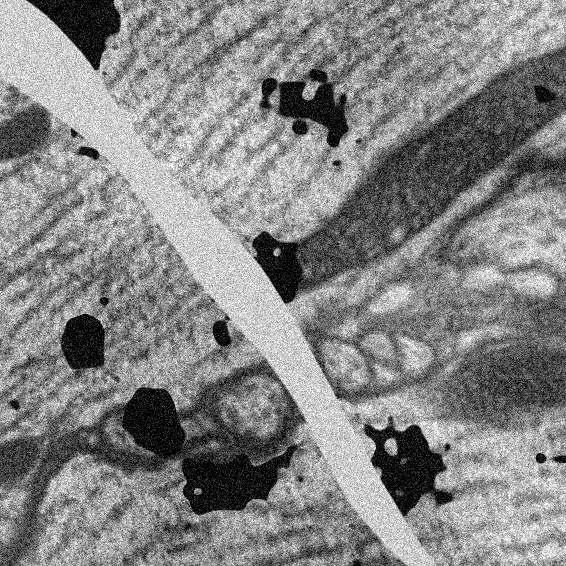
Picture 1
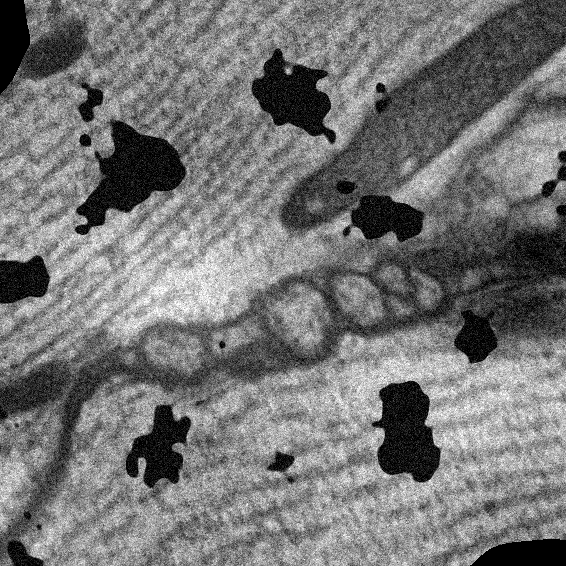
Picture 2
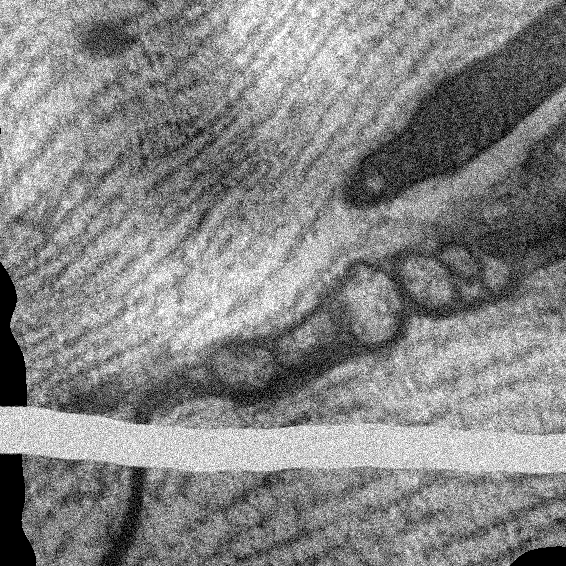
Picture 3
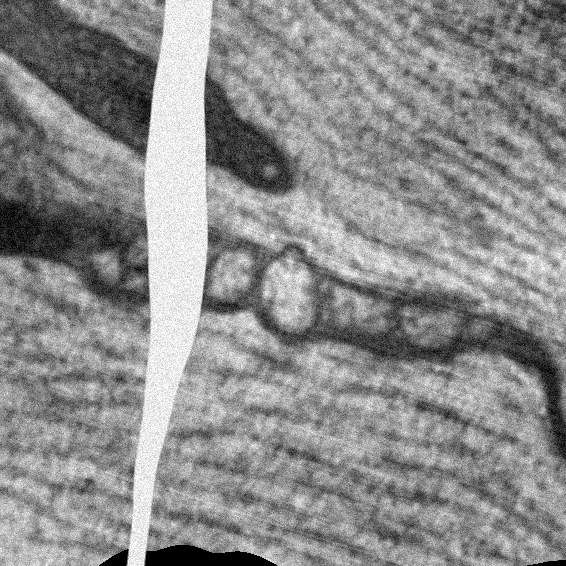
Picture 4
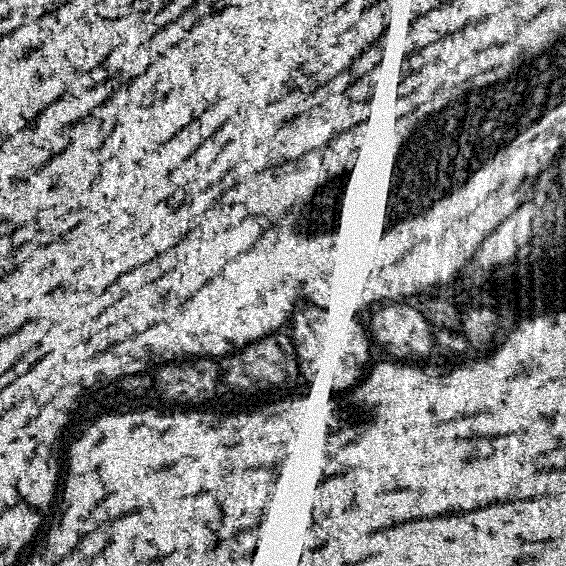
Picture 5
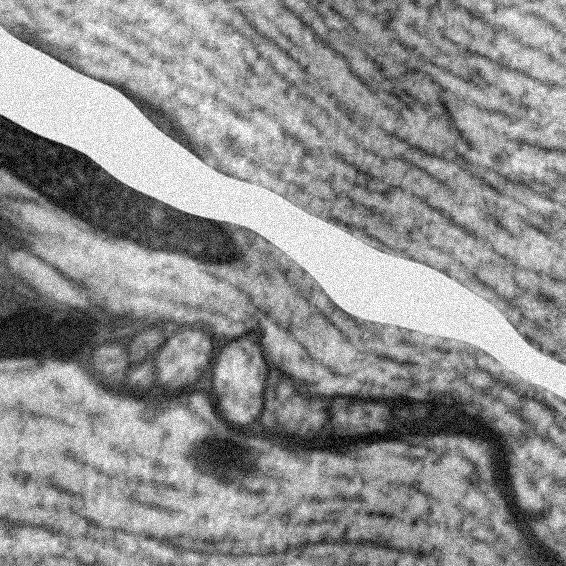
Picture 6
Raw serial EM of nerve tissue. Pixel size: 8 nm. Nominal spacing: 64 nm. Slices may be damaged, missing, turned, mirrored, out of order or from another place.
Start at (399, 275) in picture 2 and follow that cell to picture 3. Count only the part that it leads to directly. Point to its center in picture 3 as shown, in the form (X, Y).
(462, 264)

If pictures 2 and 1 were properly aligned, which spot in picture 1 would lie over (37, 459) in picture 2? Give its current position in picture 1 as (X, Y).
(5, 532)

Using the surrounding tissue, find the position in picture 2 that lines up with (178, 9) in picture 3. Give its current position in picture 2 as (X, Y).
(130, 3)

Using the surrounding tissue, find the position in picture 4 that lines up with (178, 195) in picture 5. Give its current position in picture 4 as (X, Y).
(411, 141)

